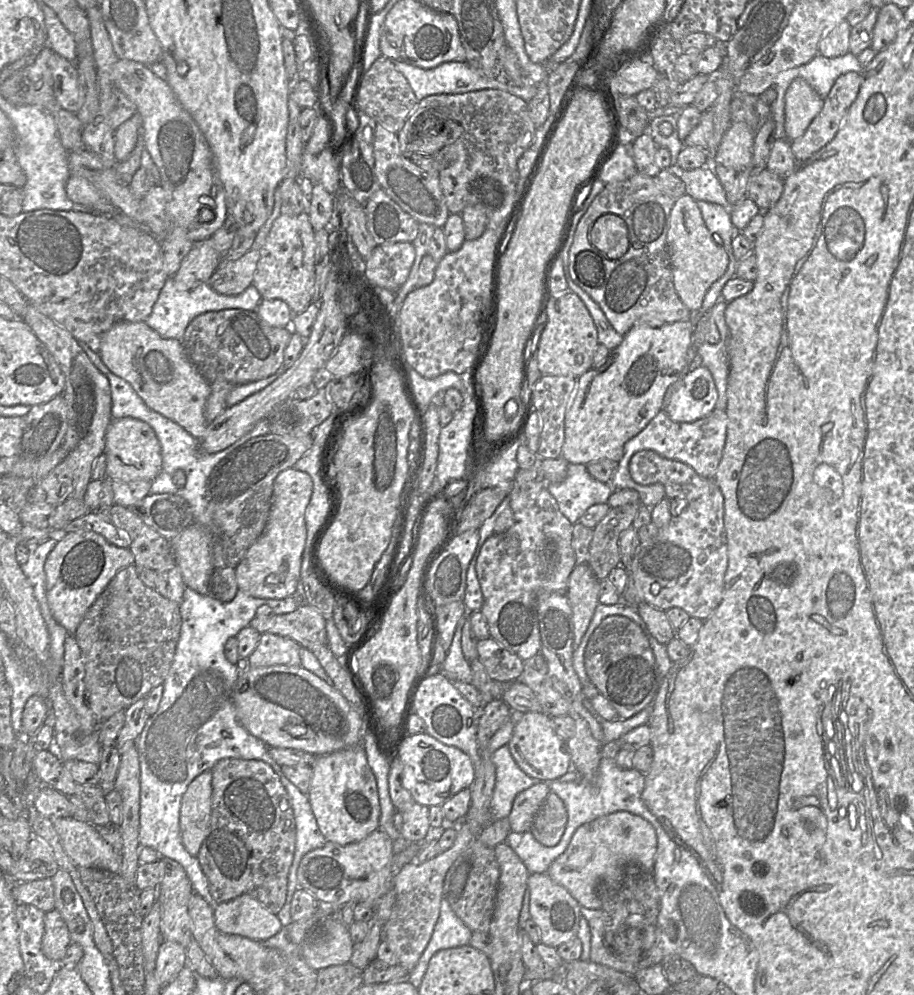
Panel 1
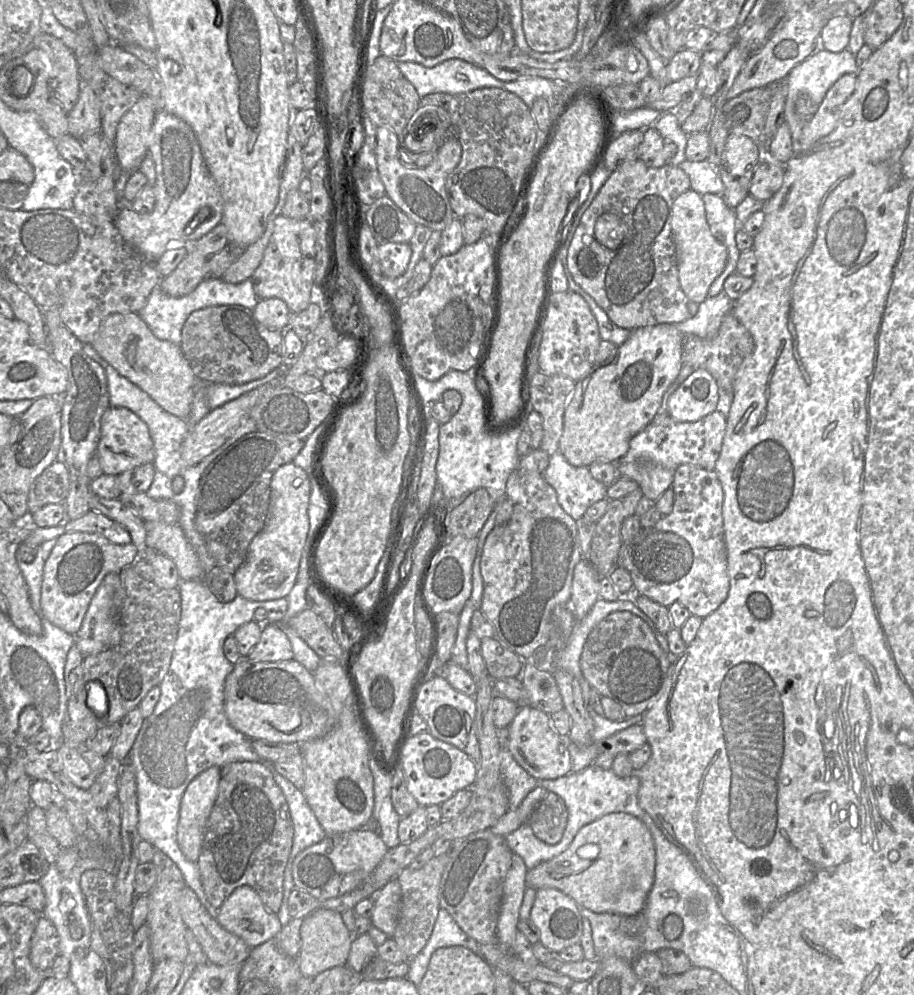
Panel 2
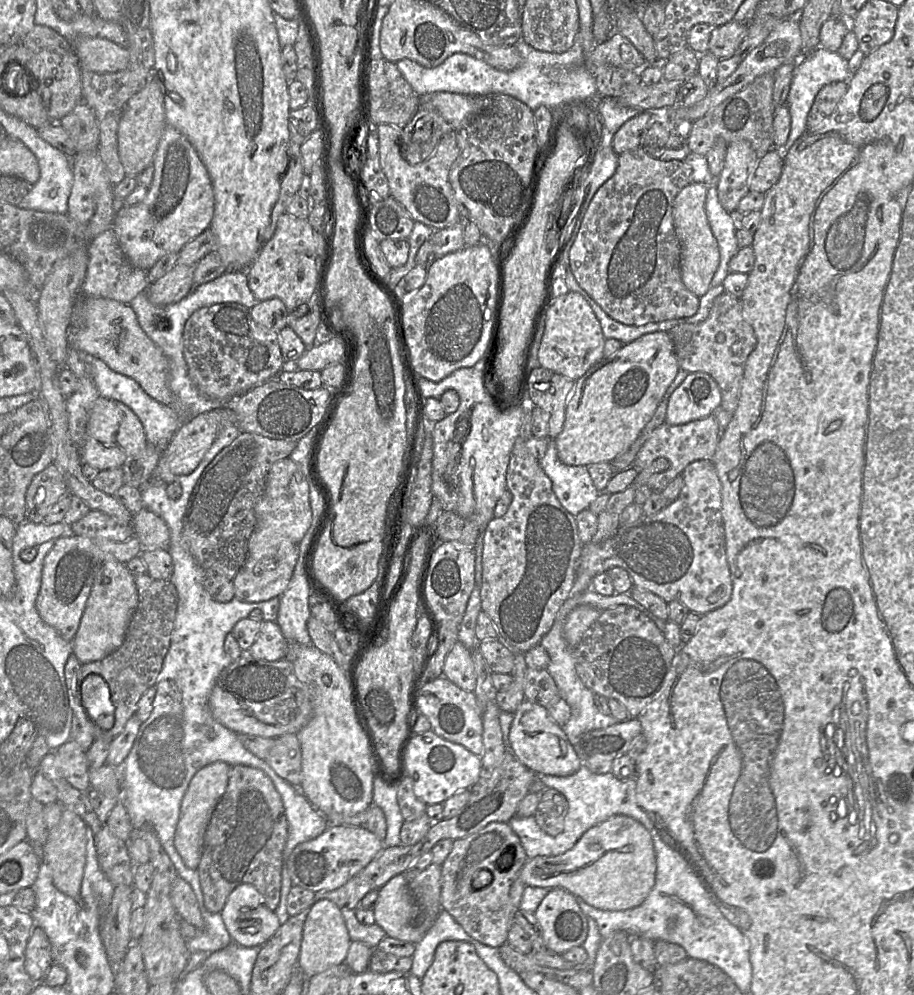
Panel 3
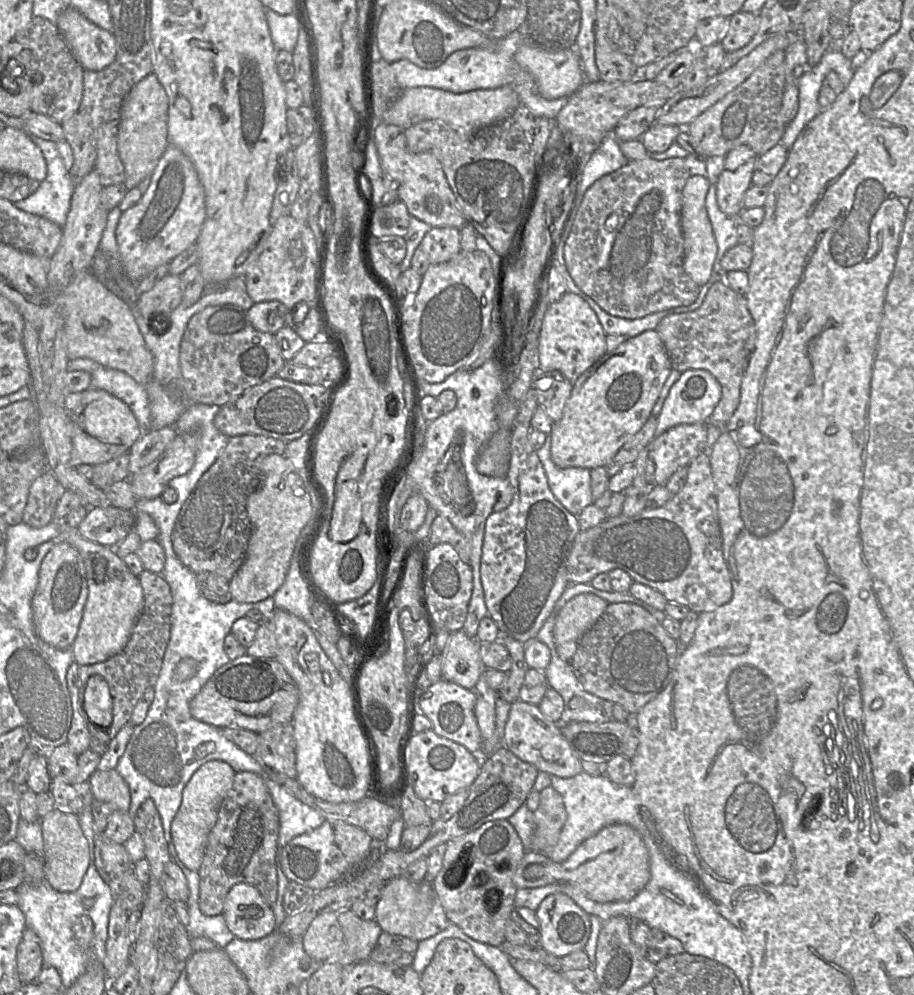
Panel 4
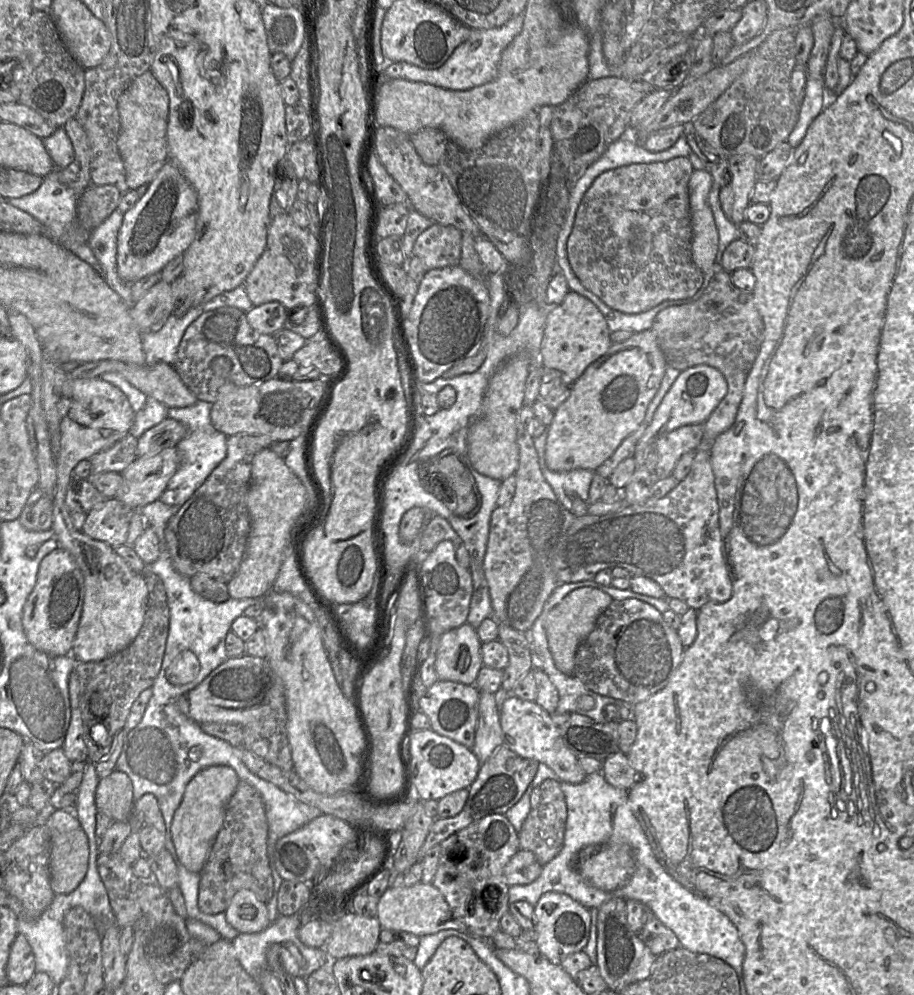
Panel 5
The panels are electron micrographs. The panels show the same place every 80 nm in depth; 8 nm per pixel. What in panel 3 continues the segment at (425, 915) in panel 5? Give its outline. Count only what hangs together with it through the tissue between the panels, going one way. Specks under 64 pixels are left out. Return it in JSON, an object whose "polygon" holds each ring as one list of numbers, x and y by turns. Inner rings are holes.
{"polygon":[[403,874,391,878,378,891,374,911,375,923,388,937,413,944,419,943,424,934,412,926,417,906]]}

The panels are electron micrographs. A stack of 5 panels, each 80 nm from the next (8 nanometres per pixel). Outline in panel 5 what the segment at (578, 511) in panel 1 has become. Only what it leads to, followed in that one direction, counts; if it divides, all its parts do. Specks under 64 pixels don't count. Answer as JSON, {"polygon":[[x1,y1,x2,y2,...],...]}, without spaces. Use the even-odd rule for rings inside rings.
{"polygon":[[547,430,533,439,541,472,563,506,572,513,571,497,588,502,589,489,595,471,576,469,568,472,551,471,545,462]]}

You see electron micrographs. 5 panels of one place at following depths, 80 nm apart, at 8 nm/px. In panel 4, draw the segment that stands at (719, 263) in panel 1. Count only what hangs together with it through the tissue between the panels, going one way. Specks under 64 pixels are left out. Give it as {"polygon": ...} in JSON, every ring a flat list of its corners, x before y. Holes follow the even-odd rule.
{"polygon":[[691,175,682,190,681,228,684,238,685,272,700,287,705,285,712,273,717,255,717,242,705,206,705,199,711,182,705,176]]}

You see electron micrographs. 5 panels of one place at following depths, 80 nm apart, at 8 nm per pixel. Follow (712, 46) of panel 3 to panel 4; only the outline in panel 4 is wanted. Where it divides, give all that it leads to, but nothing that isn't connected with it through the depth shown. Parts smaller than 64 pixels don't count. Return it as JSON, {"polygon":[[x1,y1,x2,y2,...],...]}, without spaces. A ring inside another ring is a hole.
{"polygon":[[739,10,729,21,729,29,720,40,726,53,738,50,750,42,759,28,760,18,758,13]]}

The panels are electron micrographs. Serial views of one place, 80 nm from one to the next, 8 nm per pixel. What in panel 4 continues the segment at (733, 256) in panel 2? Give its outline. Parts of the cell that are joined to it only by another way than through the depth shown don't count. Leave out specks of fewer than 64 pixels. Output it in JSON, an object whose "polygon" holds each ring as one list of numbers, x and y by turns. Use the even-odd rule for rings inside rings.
{"polygon":[[711,184,706,195,705,206,718,246,713,270,716,273,724,273,725,271,721,266,721,260,725,252,738,243,736,230,738,219,727,216,719,209,716,192,716,185]]}

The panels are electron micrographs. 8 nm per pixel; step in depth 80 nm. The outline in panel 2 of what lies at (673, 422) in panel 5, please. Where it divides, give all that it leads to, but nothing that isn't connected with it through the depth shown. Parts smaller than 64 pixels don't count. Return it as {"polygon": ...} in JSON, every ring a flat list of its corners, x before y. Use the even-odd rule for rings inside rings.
{"polygon":[[703,368,696,369,671,394,668,415,678,422,694,422,716,410,719,386]]}

